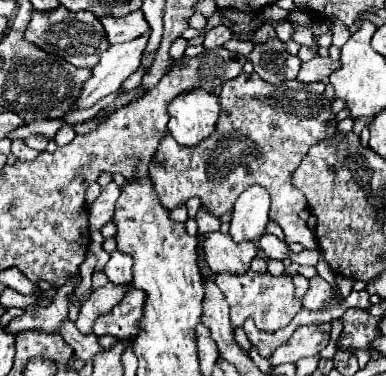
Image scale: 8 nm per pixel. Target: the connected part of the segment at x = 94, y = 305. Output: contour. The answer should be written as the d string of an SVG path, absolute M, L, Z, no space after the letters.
M108 282L106 286L102 288L96 288L88 302L80 308L80 316L76 320L76 326L82 328L86 334L92 332L92 322L100 316L100 314L106 314L110 312L122 298L124 294L128 292L130 286L124 286L124 284L114 284L114 282Z

